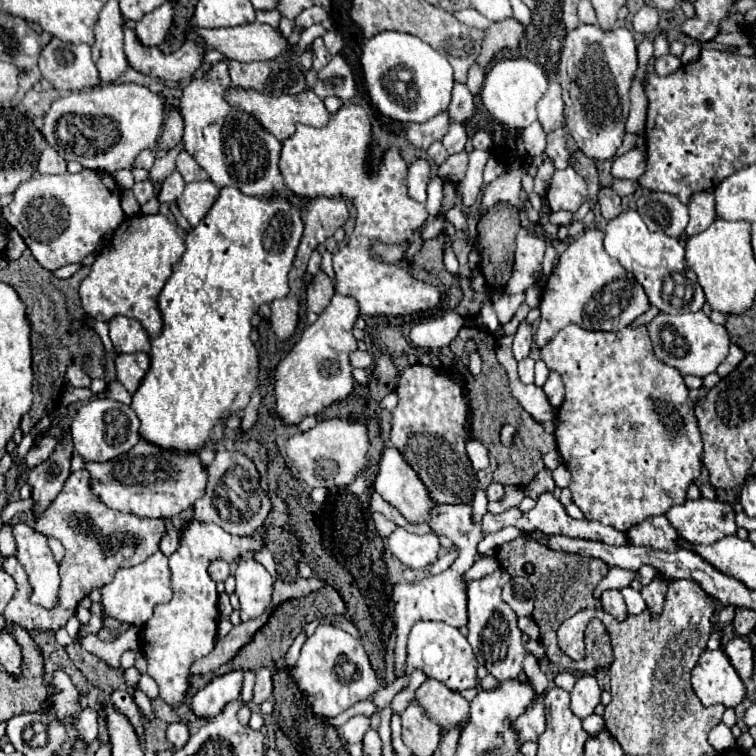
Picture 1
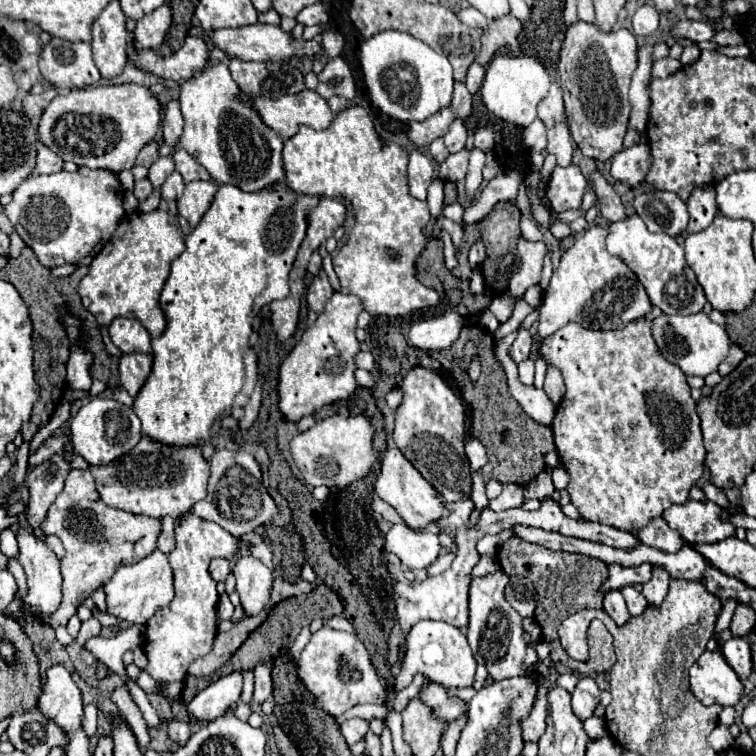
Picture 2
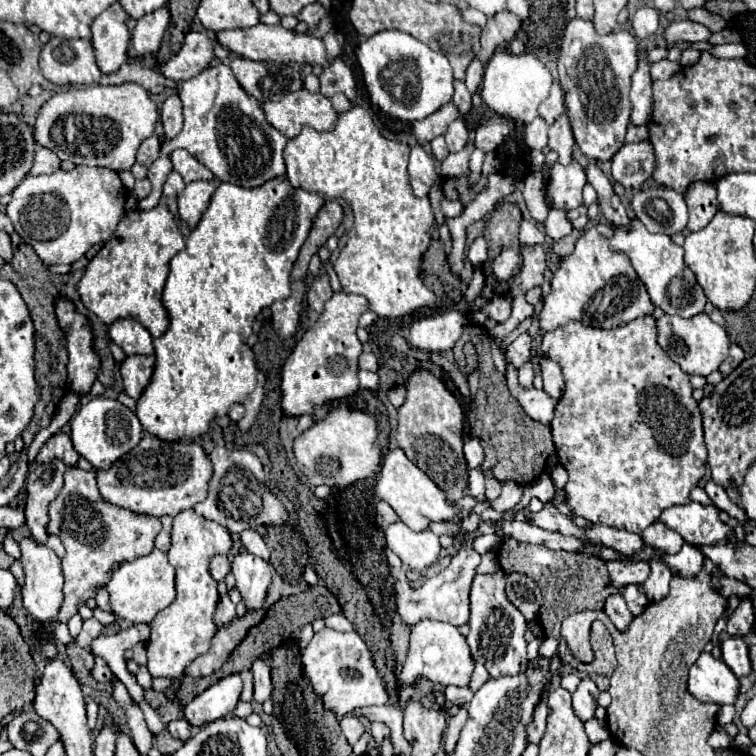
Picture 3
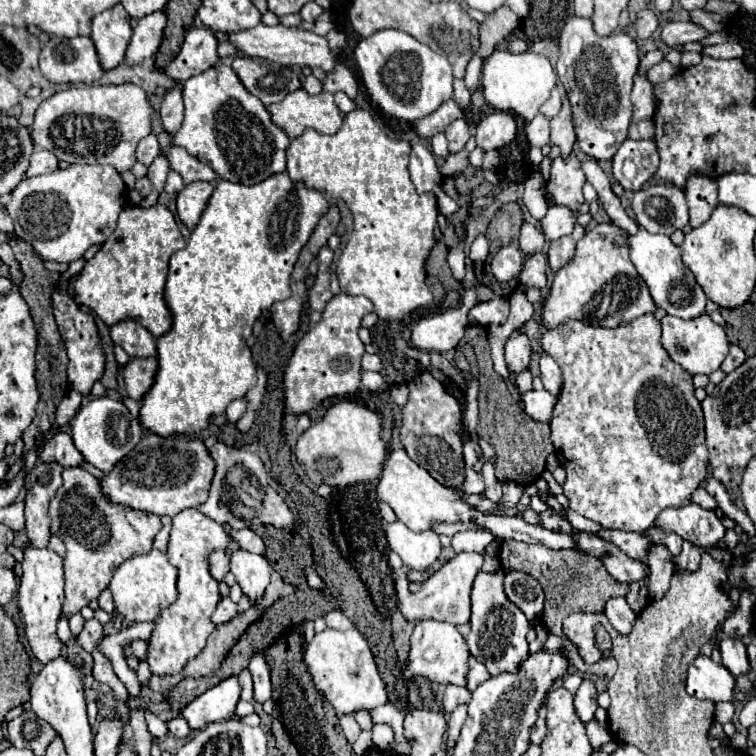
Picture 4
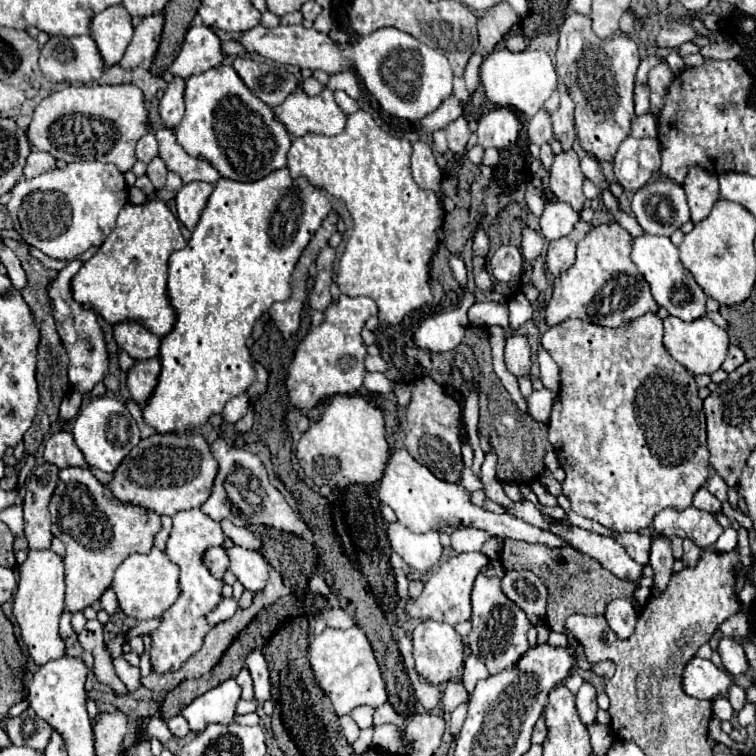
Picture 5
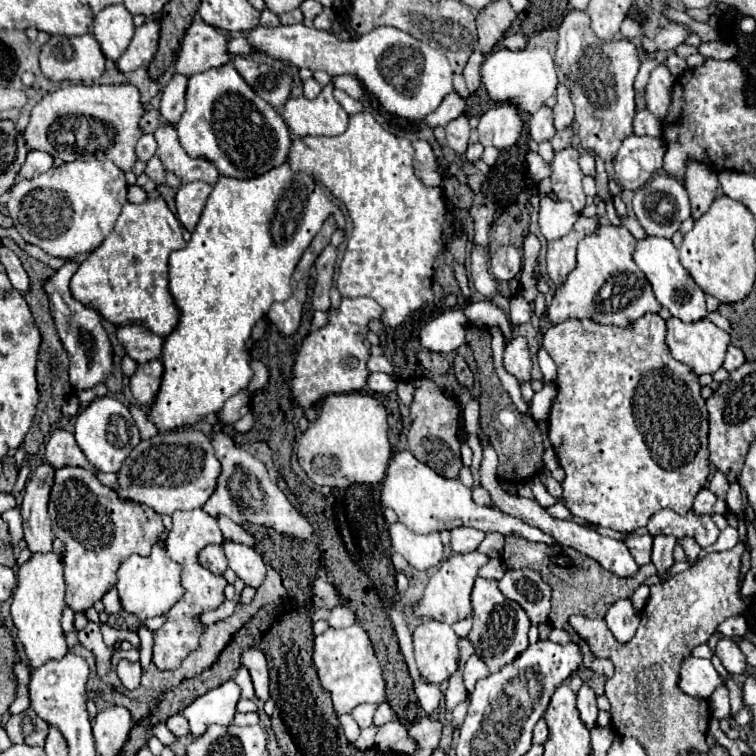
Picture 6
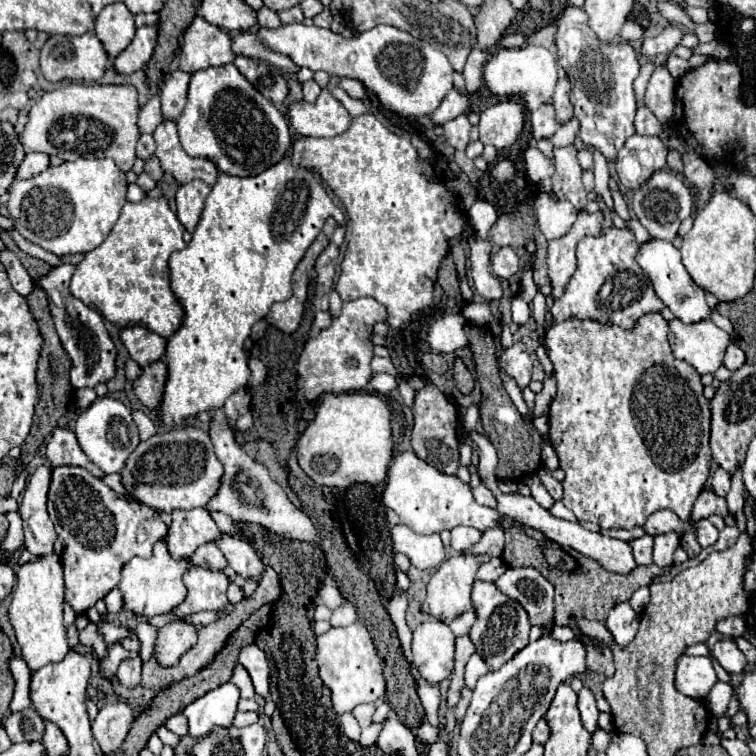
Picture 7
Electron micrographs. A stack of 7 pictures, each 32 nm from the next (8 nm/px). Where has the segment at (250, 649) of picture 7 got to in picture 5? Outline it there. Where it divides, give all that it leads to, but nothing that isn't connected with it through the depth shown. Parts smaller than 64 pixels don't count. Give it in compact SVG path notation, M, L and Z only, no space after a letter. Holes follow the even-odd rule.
M256 648L246 656L246 668L252 674L254 680L254 692L256 692L256 700L258 702L266 702L270 700L270 674L268 674L268 664L262 656L262 652Z

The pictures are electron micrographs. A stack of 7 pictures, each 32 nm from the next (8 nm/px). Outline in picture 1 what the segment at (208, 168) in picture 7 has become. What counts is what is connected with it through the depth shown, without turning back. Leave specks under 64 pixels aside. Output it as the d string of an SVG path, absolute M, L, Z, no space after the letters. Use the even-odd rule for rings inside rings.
M182 150L182 152L178 154L178 158L176 158L176 168L178 168L178 172L182 174L182 178L184 178L186 182L192 182L192 180L208 180L206 170L200 168L200 166L196 164L196 160L194 160L186 150Z

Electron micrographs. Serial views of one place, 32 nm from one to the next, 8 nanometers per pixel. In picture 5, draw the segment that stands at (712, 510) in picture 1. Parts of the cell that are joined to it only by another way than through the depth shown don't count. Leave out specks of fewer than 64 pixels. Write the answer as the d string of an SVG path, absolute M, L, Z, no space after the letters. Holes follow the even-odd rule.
M690 506L684 512L664 508L654 516L650 524L650 532L662 534L662 536L680 536L680 538L688 536L700 548L708 548L718 540L718 536L722 534L722 528L714 520L714 514L708 514Z

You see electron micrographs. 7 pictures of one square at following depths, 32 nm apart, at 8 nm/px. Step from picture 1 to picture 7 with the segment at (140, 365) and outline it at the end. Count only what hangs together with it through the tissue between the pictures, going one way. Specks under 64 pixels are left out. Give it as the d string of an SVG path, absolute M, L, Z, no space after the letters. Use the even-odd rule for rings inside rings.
M158 360L158 362L142 368L142 376L134 382L134 392L136 392L138 400L144 406L156 410L162 402L166 380L168 380L166 360Z

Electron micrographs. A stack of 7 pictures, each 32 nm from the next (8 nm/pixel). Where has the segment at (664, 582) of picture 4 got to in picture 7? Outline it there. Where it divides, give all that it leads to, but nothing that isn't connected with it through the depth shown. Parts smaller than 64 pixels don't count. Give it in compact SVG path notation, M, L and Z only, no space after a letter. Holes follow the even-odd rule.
M668 532L660 534L654 538L654 564L658 566L670 566L672 564L672 554L680 546L682 536L678 532Z

